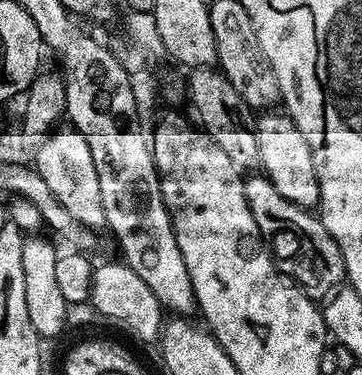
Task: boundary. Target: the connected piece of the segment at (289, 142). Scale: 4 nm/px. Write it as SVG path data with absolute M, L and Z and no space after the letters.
M263 112L258 115L255 131L259 145L259 166L262 173L293 204L315 208L319 204L317 168L313 168L313 152L309 152L309 140L301 136L301 128L286 112Z

